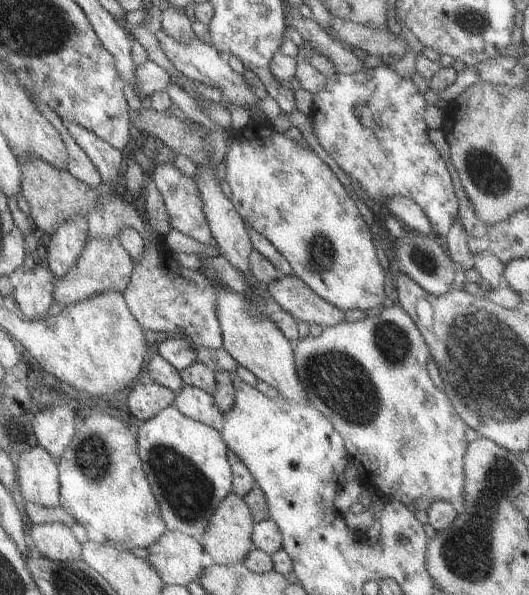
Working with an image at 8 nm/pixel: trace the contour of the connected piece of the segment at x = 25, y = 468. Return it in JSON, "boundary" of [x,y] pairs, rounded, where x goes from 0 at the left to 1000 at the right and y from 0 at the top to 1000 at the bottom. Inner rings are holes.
{"boundary":[[[74,748],[38,763],[30,782],[34,822],[47,844],[83,852],[106,852],[112,834],[112,770],[95,765]]]}

